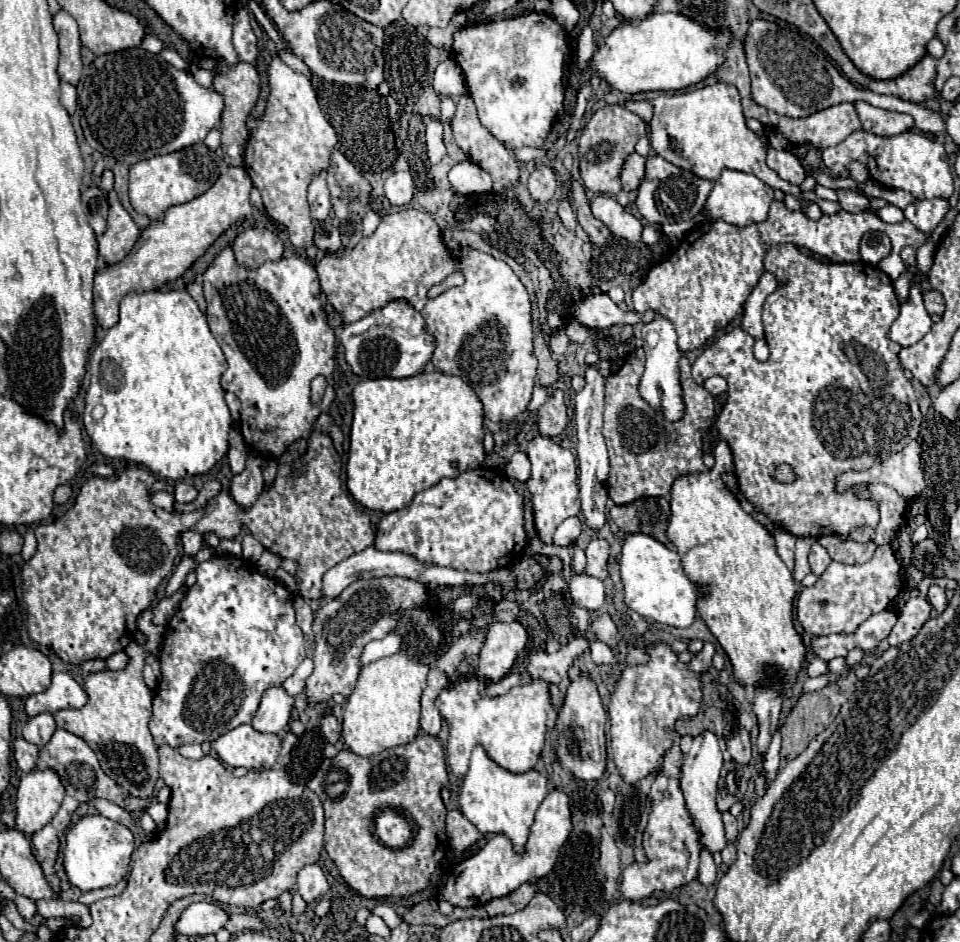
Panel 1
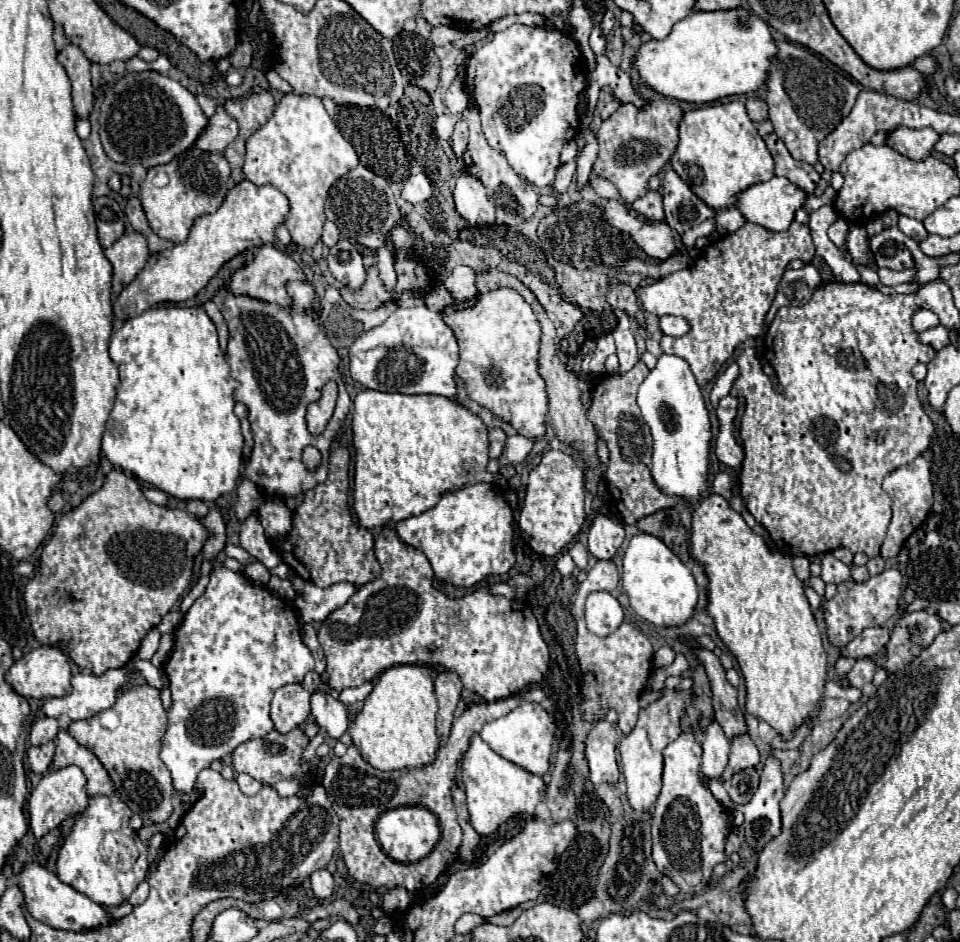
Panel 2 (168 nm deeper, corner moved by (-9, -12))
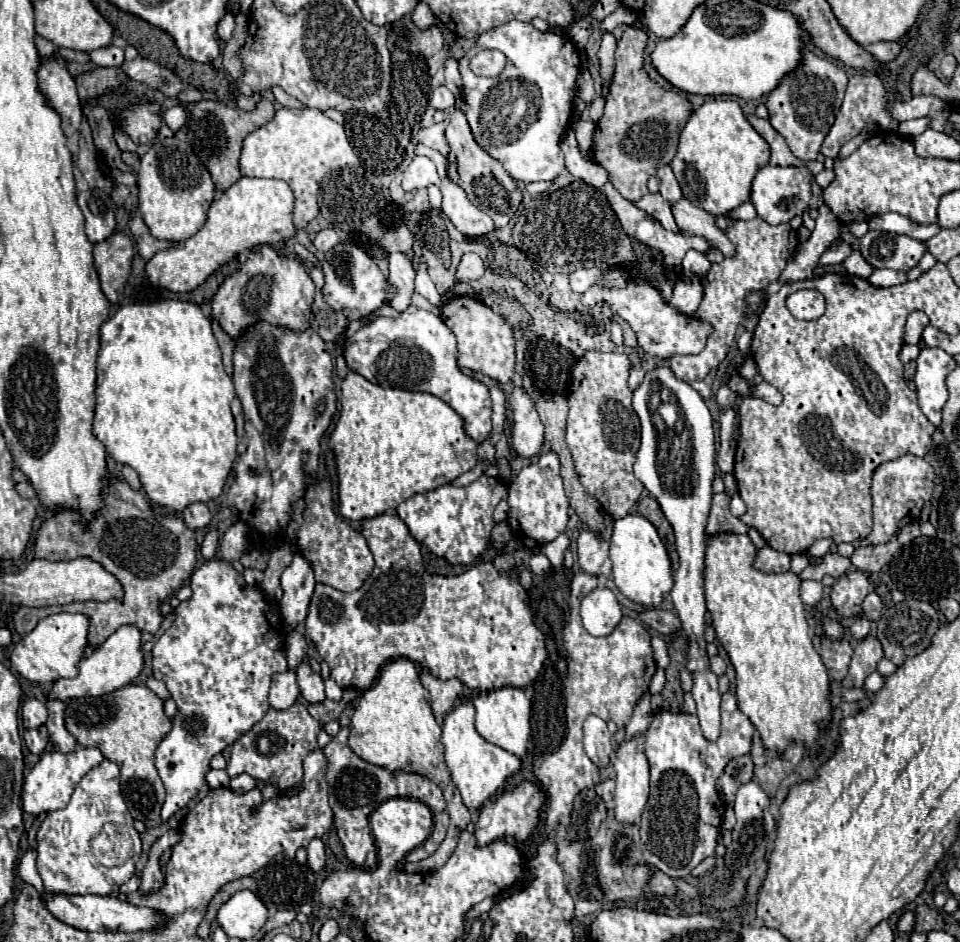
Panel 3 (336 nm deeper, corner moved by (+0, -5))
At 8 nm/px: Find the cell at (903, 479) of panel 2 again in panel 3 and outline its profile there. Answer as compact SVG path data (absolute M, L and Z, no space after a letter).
M904 455L900 459L882 463L872 477L870 493L872 493L874 527L872 527L872 533L866 537L866 543L872 543L872 545L888 543L904 525L918 519L922 505L932 497L934 477L936 473L930 467L930 463L926 463L922 457L916 457L916 455Z

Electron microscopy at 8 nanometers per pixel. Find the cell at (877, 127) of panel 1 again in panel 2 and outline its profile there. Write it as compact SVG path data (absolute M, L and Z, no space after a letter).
M895 128L887 134L887 146L911 160L923 160L931 154L939 134L933 128Z

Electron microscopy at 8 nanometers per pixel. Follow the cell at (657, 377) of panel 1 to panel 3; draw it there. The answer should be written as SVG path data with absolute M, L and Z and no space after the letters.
M660 365L652 371L646 373L642 385L634 391L634 411L640 417L642 423L642 445L636 455L634 463L634 475L642 481L642 485L656 497L660 503L666 519L670 521L674 533L676 533L676 549L680 555L680 567L674 573L674 587L672 587L672 601L676 605L682 631L688 637L688 651L686 651L686 669L692 675L694 687L692 695L698 707L698 719L704 731L704 737L710 741L716 741L720 735L720 691L718 691L718 677L710 671L708 663L708 653L706 653L706 641L704 641L704 613L706 613L706 603L704 603L704 551L706 551L706 521L708 521L708 511L710 511L710 501L712 501L712 481L716 477L716 445L714 445L714 427L712 427L712 417L710 411L704 403L704 399L684 381L676 379L674 373L666 367Z

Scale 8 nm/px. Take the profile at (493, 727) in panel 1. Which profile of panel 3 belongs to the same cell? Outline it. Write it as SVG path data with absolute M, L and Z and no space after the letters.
M502 687L474 699L476 707L476 731L490 743L510 751L516 757L524 757L528 739L530 739L530 699L524 695L524 689Z

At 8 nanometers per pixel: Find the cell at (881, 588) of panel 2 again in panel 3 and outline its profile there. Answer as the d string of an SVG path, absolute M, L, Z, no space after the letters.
M848 571L832 585L832 605L842 617L852 617L862 613L862 599L874 591L874 583L870 575L862 571Z

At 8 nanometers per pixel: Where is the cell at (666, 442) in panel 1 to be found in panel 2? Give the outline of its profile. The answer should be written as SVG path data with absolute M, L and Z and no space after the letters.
M639 360L633 370L619 378L603 376L593 386L593 402L589 406L589 420L595 424L597 432L607 440L611 458L605 472L605 480L611 492L611 500L615 502L617 510L621 512L625 524L635 524L639 518L649 516L657 510L675 508L683 502L681 496L667 496L665 492L659 492L653 476L651 476L651 452L653 452L653 440L651 432L647 428L647 422L641 416L641 410L637 406L637 388L649 374L649 368L643 360Z

